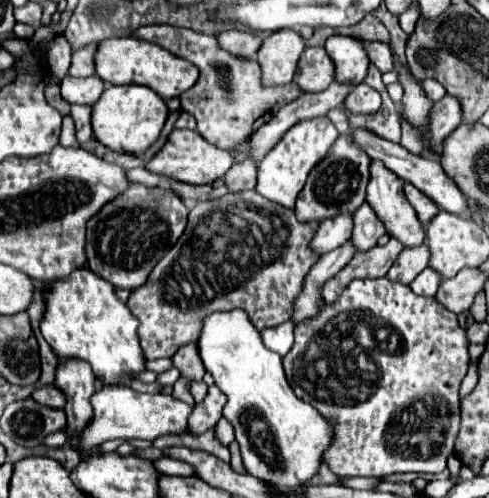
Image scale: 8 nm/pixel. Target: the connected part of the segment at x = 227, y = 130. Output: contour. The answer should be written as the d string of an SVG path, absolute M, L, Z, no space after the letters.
M143 26L135 32L135 36L141 40L145 38L147 42L153 42L169 50L171 54L181 56L199 66L199 80L193 88L181 94L181 106L185 112L195 116L197 132L217 148L237 146L239 142L249 138L249 134L253 134L257 126L265 124L271 118L271 114L277 114L281 106L293 102L303 94L299 86L293 82L273 88L261 86L261 68L257 66L257 62L253 58L229 54L211 36L197 34L193 30L177 26Z

